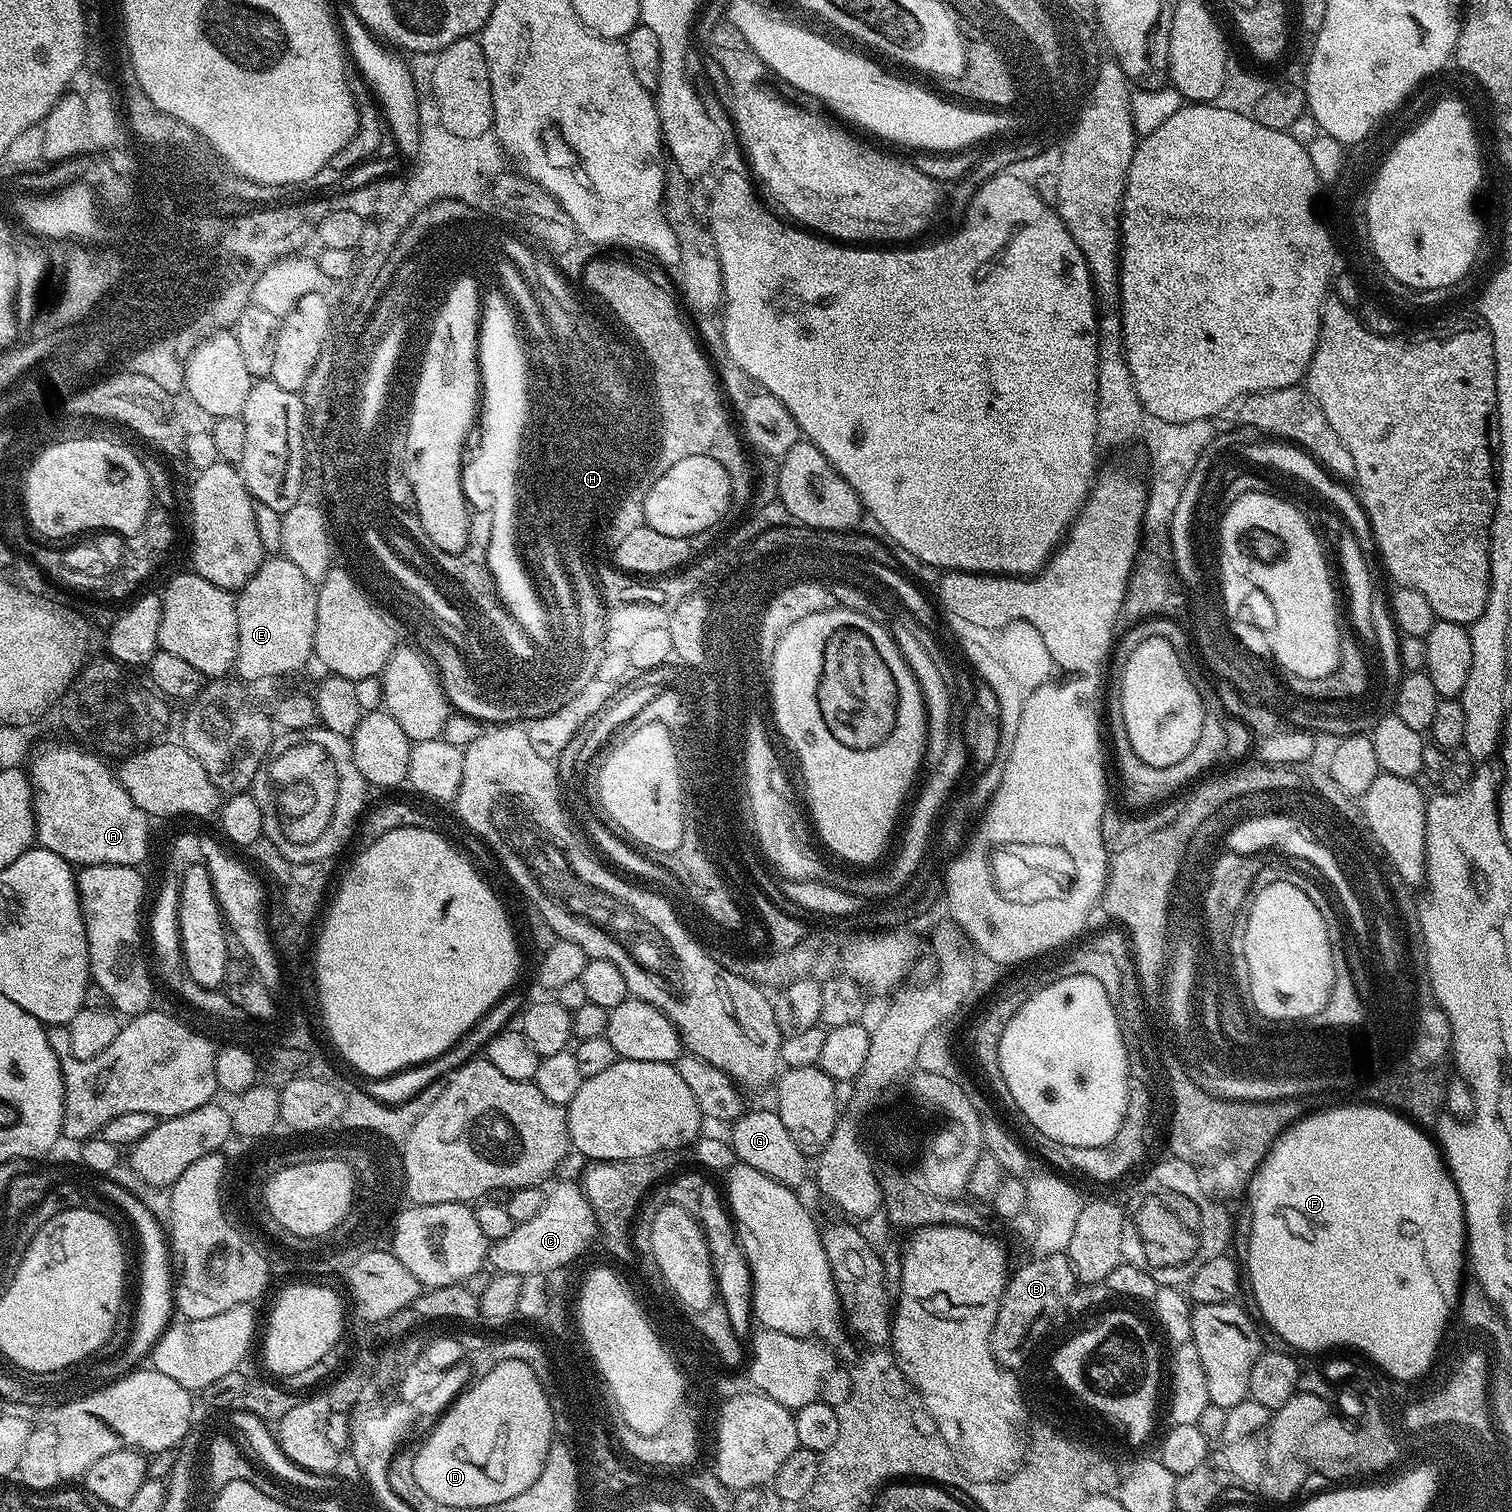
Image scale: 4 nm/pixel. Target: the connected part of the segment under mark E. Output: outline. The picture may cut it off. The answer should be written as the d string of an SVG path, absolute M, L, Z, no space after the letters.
M282 554L265 559L264 563L239 589L236 596L236 613L238 614L238 650L236 651L236 662L234 672L241 681L248 680L272 680L275 676L288 676L296 672L309 659L314 656L312 643L314 642L314 626L316 625L316 593L317 585L311 584Z

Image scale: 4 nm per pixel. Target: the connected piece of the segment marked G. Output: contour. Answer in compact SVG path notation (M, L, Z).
M775 1110L768 1112L745 1111L743 1115L731 1121L732 1136L730 1135L731 1148L735 1159L739 1163L750 1166L762 1174L766 1174L771 1180L784 1184L793 1190L799 1189L803 1182L804 1175L809 1175L810 1168L807 1168L806 1157L802 1149L790 1138L790 1130L782 1126L782 1118Z

